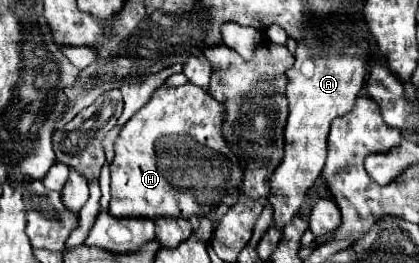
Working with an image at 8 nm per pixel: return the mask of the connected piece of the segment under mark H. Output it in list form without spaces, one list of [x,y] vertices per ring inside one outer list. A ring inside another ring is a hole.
[[[191,82],[177,86],[177,88],[169,88],[169,86],[161,86],[155,90],[153,98],[139,110],[133,114],[133,118],[121,128],[121,134],[115,142],[115,158],[111,162],[111,202],[109,202],[109,214],[115,218],[191,218],[197,216],[197,206],[201,206],[201,202],[197,202],[197,198],[193,198],[193,194],[189,194],[189,190],[201,190],[201,186],[213,186],[213,170],[221,168],[221,158],[217,158],[217,154],[213,154],[213,150],[221,150],[221,154],[231,154],[229,146],[225,144],[223,136],[221,136],[221,128],[225,122],[225,108],[203,88],[193,86]]]

